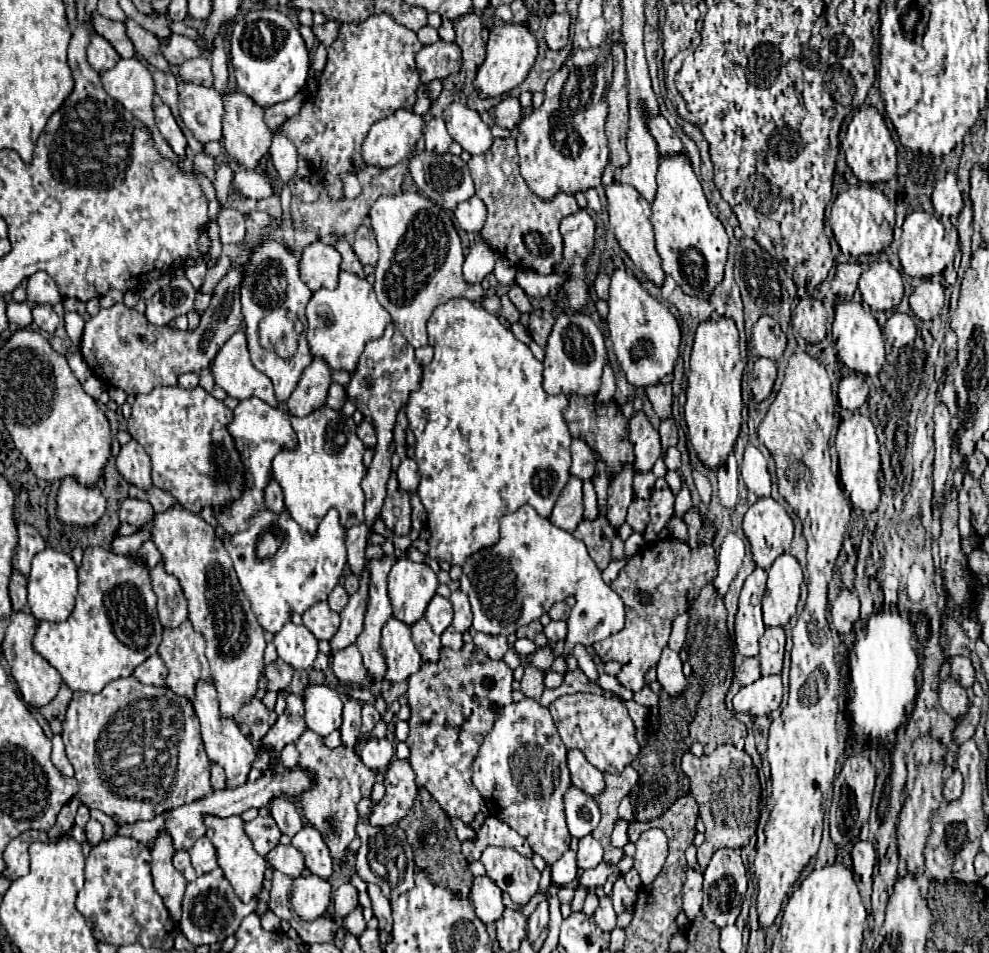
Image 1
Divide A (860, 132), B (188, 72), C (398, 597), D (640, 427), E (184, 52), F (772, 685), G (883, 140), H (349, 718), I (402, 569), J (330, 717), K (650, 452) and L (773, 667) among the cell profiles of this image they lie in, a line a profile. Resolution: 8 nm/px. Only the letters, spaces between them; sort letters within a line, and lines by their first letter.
A G
B
C I
D K
E
F
H
J
L

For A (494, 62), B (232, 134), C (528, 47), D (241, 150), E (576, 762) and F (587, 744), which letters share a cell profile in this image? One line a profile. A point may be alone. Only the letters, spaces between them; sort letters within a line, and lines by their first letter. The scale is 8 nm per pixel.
A C
B D
E
F

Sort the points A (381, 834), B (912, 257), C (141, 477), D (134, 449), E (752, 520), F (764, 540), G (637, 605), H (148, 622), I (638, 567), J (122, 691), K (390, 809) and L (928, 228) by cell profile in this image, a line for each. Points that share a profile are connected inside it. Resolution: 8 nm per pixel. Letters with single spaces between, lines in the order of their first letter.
A
B L
C D
E F
G I
H
J
K

